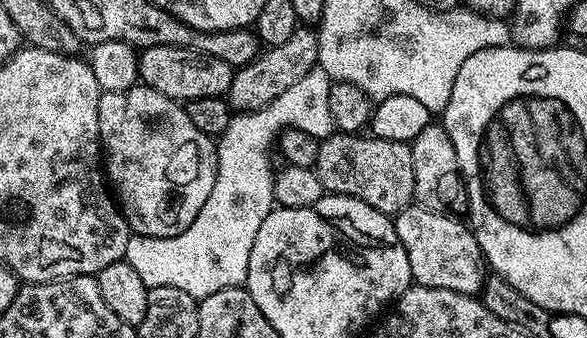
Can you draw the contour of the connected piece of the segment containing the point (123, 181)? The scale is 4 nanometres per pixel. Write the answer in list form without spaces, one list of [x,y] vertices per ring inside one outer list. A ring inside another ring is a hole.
[[[136,83],[129,89],[100,92],[99,140],[105,154],[106,176],[132,234],[140,237],[172,237],[184,233],[189,223],[197,219],[197,211],[205,207],[209,191],[213,191],[219,162],[216,142],[193,127],[186,108],[172,97],[148,89],[142,83]]]

